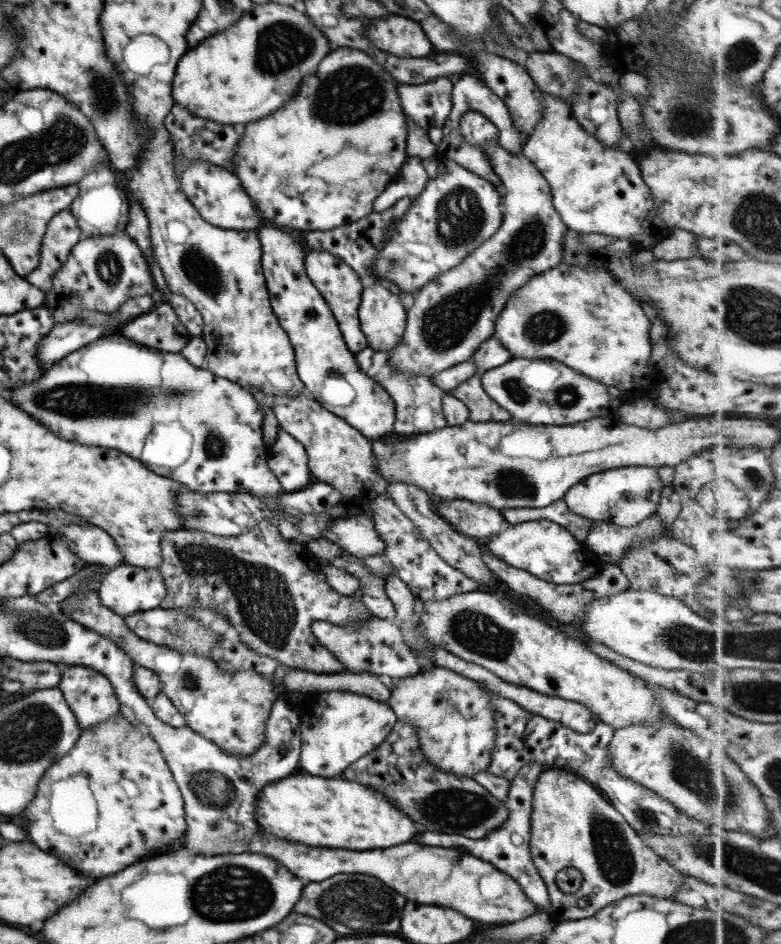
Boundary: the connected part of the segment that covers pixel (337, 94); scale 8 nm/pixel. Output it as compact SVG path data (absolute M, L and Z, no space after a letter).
M336 48L329 51L316 66L314 73L305 76L299 86L297 94L283 102L279 110L275 110L271 116L267 114L265 118L245 123L239 127L240 137L236 142L234 155L230 158L230 164L234 166L232 173L239 179L245 194L251 199L252 205L256 208L258 216L264 222L293 228L299 232L305 231L328 231L344 223L355 222L372 211L372 204L379 193L393 180L395 174L401 168L406 159L406 118L400 107L397 91L398 83L390 74L382 69L370 55L354 48Z

